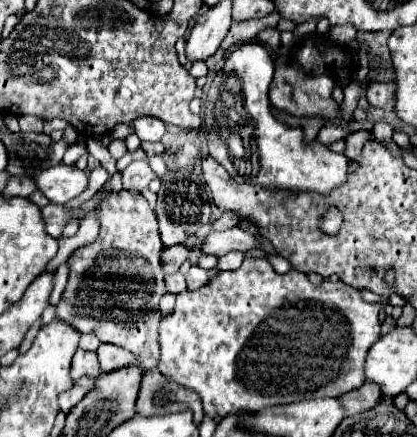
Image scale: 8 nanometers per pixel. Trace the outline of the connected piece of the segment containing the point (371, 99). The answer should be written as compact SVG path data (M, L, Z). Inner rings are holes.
M381 82L365 84L365 98L373 106L383 106L393 96L395 96L395 84L381 84Z

